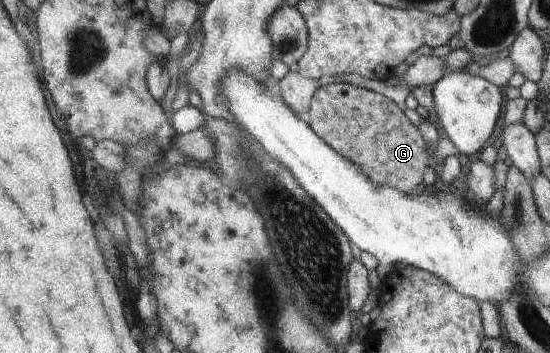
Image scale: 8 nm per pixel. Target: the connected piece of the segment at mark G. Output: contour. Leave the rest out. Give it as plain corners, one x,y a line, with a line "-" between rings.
330,83
320,87
302,119
314,132
348,160
364,166
376,184
390,184
406,194
422,188
424,172
432,161
428,144
413,121
400,106
381,94
347,83

